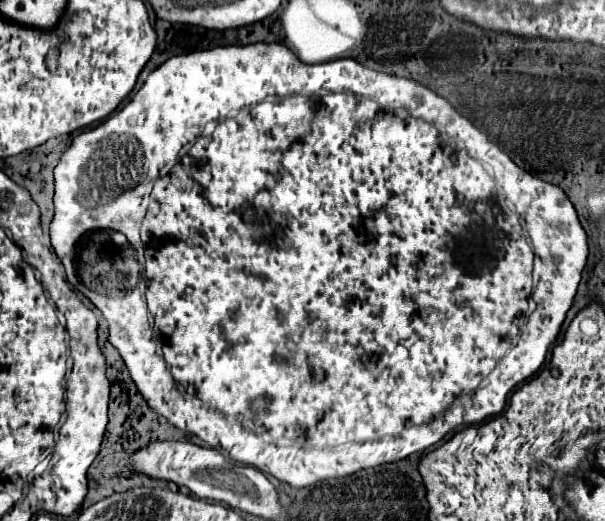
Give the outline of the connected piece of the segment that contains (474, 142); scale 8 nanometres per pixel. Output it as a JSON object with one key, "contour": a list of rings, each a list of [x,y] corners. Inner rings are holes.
{"contour":[[[281,43],[225,45],[207,51],[173,55],[147,77],[145,85],[135,93],[135,99],[129,99],[121,111],[111,113],[109,119],[97,127],[79,133],[55,167],[55,221],[51,221],[51,245],[65,265],[69,283],[81,291],[109,321],[109,341],[121,353],[147,405],[177,429],[197,435],[201,441],[209,443],[209,447],[219,447],[233,461],[257,467],[259,471],[269,473],[295,489],[405,459],[411,453],[433,447],[449,431],[477,425],[487,417],[499,415],[505,409],[507,395],[519,383],[537,373],[549,347],[557,341],[587,261],[587,235],[579,225],[577,211],[569,197],[557,185],[541,181],[517,167],[499,145],[491,143],[469,119],[451,107],[449,101],[433,95],[433,91],[421,87],[421,83],[413,83],[413,79],[389,77],[387,73],[367,69],[353,59],[333,59],[307,65]],[[213,123],[215,129],[205,133],[205,127]],[[161,163],[171,165],[165,165],[157,179],[157,171],[153,171],[153,167],[161,167]],[[145,209],[147,219],[143,219],[141,224],[139,213],[145,217]],[[133,227],[141,227],[145,256],[141,269],[145,287],[137,283],[133,289],[127,289],[125,295],[111,295],[111,277],[107,281],[93,281],[93,272],[83,272],[85,267],[79,259],[79,247],[91,233],[117,229],[125,231],[127,235],[133,231]],[[535,256],[545,270],[533,270]],[[467,273],[473,275],[473,279],[469,279],[469,287],[463,287],[461,283]],[[95,291],[101,291],[101,295],[111,295],[111,299],[99,299],[95,297]],[[203,403],[217,411],[205,407]]]}

